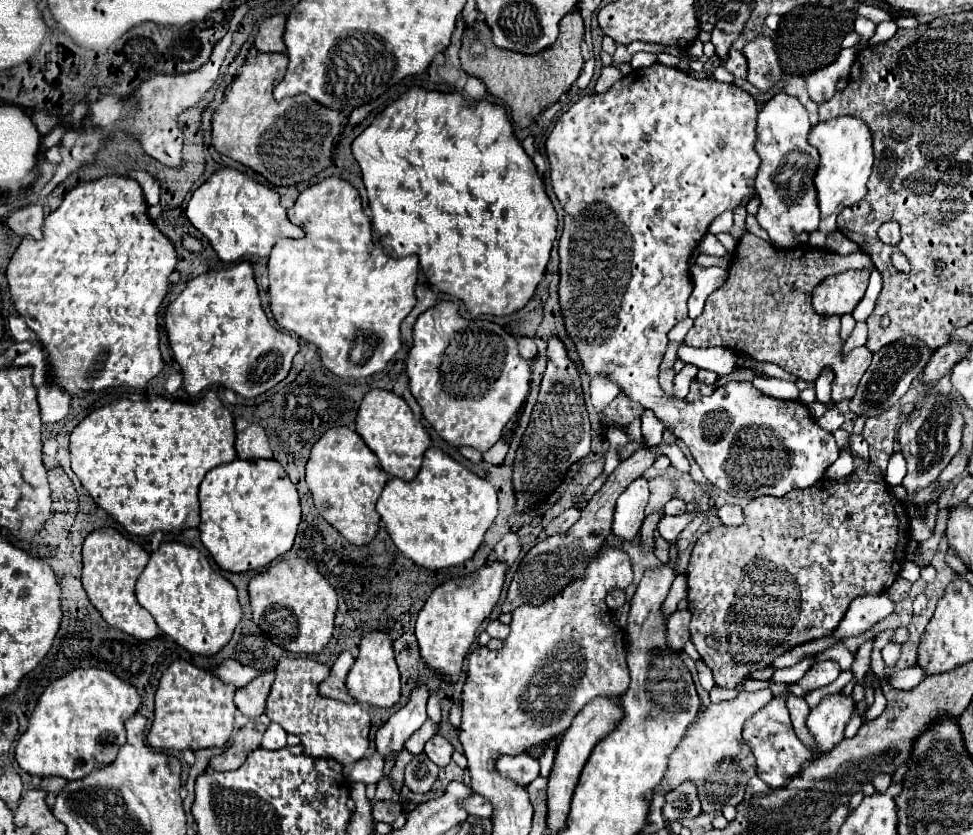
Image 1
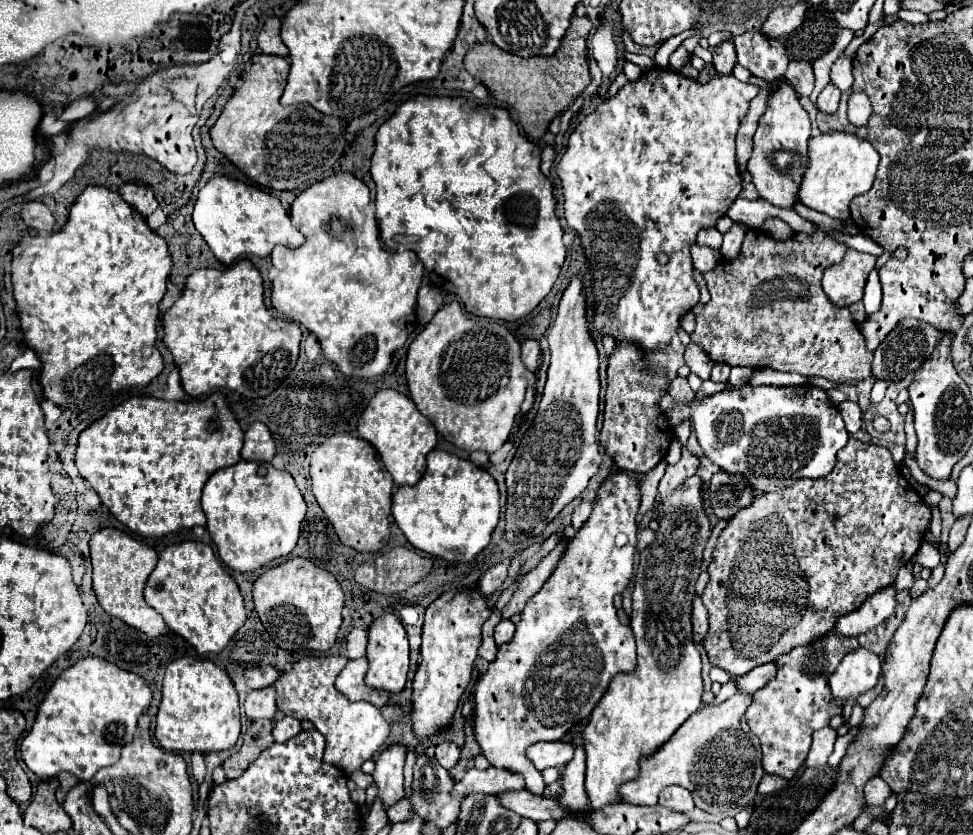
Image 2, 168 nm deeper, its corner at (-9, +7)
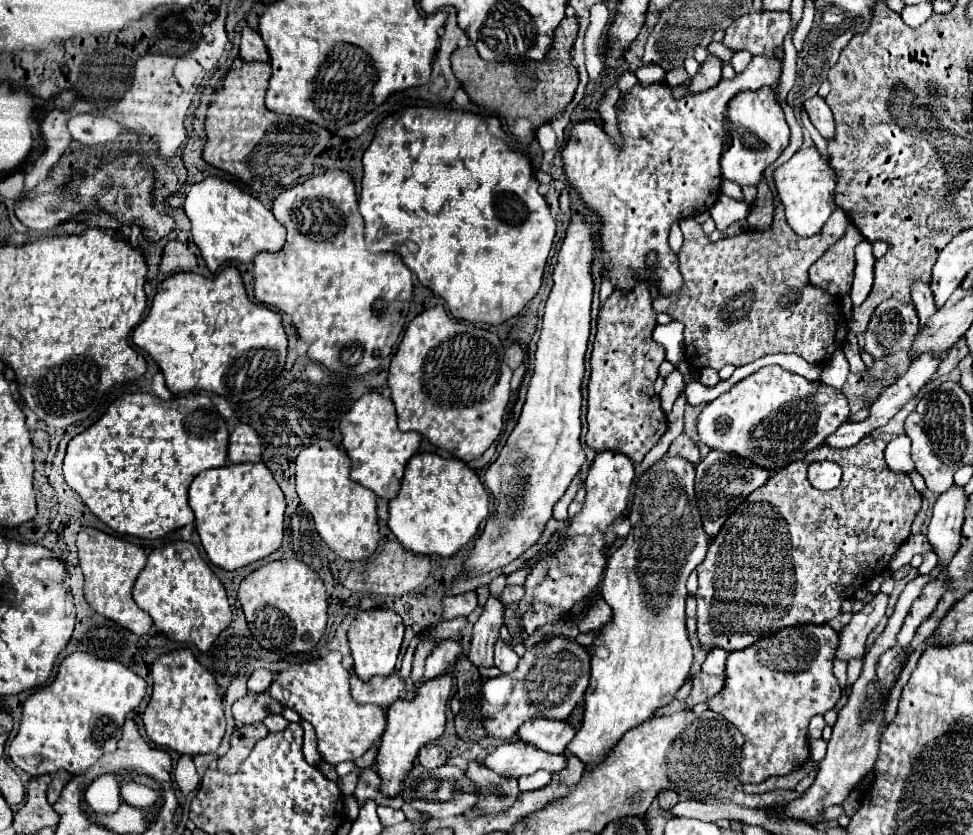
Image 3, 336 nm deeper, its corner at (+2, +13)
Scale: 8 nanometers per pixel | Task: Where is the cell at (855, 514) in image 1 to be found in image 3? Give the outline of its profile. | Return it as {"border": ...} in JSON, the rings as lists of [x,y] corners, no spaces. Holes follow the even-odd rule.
{"border":[[[864,437],[858,441],[858,445],[852,445],[850,449],[832,449],[830,445],[820,445],[818,449],[814,449],[812,453],[808,453],[808,457],[804,461],[796,461],[792,465],[786,465],[784,469],[776,471],[768,481],[766,485],[762,485],[760,489],[756,489],[754,493],[750,493],[746,497],[744,503],[740,503],[736,507],[736,513],[732,513],[732,517],[728,517],[728,521],[722,525],[720,533],[712,539],[710,547],[708,547],[708,555],[706,559],[696,567],[698,571],[698,591],[696,591],[696,601],[698,601],[698,641],[700,641],[700,647],[708,653],[712,649],[724,649],[728,653],[734,653],[736,649],[744,649],[748,645],[754,645],[760,637],[766,637],[766,635],[772,635],[776,633],[778,629],[784,629],[784,627],[796,627],[796,625],[806,625],[806,623],[814,623],[814,625],[824,625],[826,621],[834,619],[840,615],[840,605],[844,599],[850,599],[858,589],[866,587],[876,575],[884,573],[890,565],[890,559],[894,557],[894,553],[898,551],[898,547],[908,539],[910,535],[910,525],[916,517],[916,513],[920,511],[920,493],[914,489],[912,481],[908,475],[904,473],[894,473],[886,461],[884,461],[884,449],[886,449],[886,443],[882,439],[874,439],[874,437]],[[812,461],[834,461],[840,465],[842,469],[842,481],[836,489],[830,489],[830,491],[820,491],[820,489],[814,489],[808,481],[808,465]]]}

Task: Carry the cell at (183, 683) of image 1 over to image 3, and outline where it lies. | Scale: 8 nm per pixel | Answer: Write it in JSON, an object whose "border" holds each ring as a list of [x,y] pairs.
{"border":[[[178,649],[172,653],[160,655],[152,665],[152,697],[148,707],[144,709],[144,727],[146,735],[152,743],[160,747],[174,749],[182,755],[198,755],[198,753],[214,753],[224,737],[226,731],[226,717],[224,717],[224,705],[222,697],[218,695],[218,685],[212,673],[202,667],[190,649]]]}

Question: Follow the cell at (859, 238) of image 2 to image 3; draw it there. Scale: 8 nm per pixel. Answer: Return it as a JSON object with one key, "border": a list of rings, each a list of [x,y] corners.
{"border":[[[862,241],[855,248],[855,270],[854,270],[854,285],[850,291],[852,303],[854,307],[862,305],[864,299],[868,297],[872,289],[872,281],[874,281],[874,255],[872,245],[868,241]]]}

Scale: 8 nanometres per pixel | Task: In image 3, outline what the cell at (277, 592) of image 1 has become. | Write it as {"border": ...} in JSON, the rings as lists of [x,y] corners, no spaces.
{"border":[[[298,559],[266,563],[242,579],[238,587],[248,627],[262,647],[276,653],[306,653],[316,647],[326,629],[326,587],[316,571]]]}

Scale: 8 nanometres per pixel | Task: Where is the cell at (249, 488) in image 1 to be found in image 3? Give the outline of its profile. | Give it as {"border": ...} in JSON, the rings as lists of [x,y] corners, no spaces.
{"border":[[[228,463],[218,469],[202,471],[190,485],[190,507],[196,515],[196,531],[208,553],[208,559],[226,571],[236,571],[244,565],[260,561],[282,545],[286,499],[272,471],[264,463]]]}

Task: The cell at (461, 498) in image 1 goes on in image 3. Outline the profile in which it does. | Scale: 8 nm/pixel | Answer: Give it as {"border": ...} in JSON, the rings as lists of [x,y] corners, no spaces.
{"border":[[[416,453],[406,465],[398,497],[394,497],[388,503],[388,513],[390,513],[388,527],[408,551],[414,551],[420,555],[452,557],[476,535],[480,523],[486,519],[488,493],[480,483],[478,475],[466,463],[458,459],[444,459],[436,453]]]}

